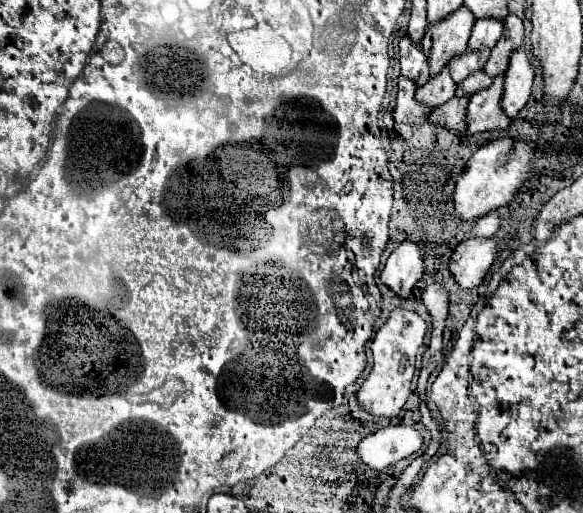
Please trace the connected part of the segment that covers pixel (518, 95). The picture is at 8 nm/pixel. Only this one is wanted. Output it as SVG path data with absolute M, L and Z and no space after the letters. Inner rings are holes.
M518 47L510 55L510 65L504 73L504 95L502 107L508 117L516 117L518 111L526 105L530 89L534 83L534 61L532 53L526 47Z

